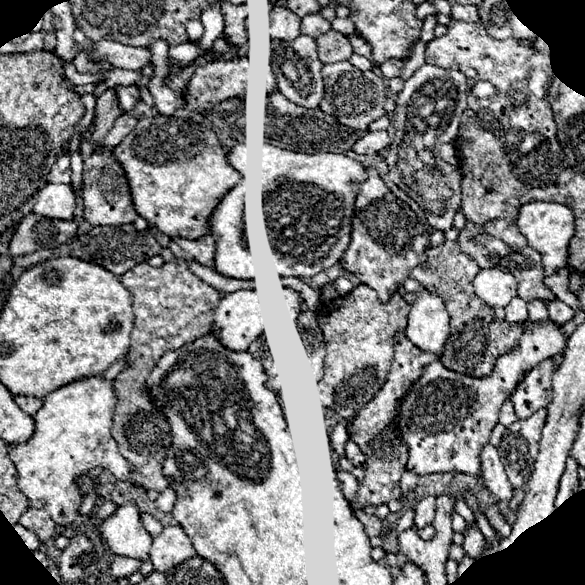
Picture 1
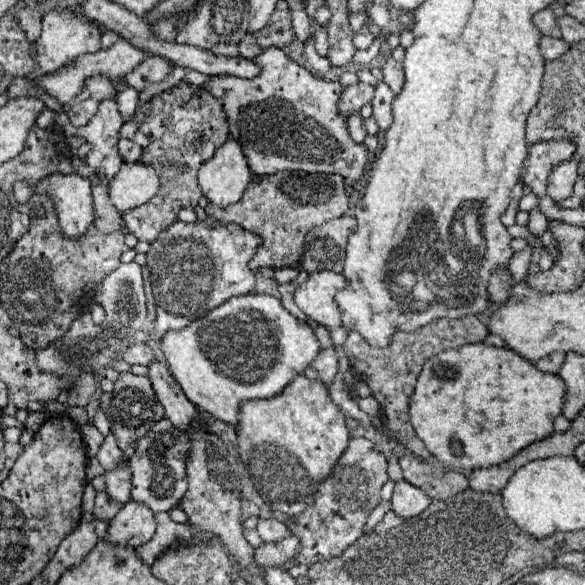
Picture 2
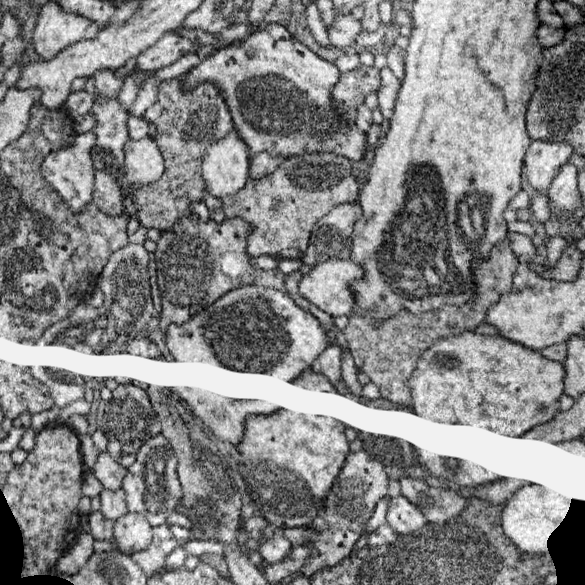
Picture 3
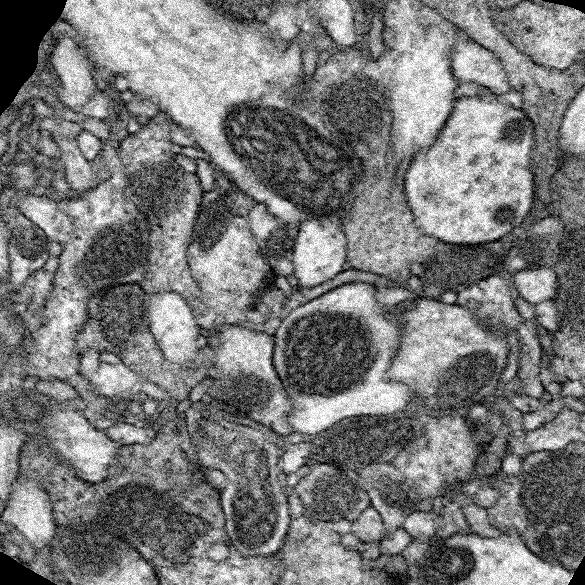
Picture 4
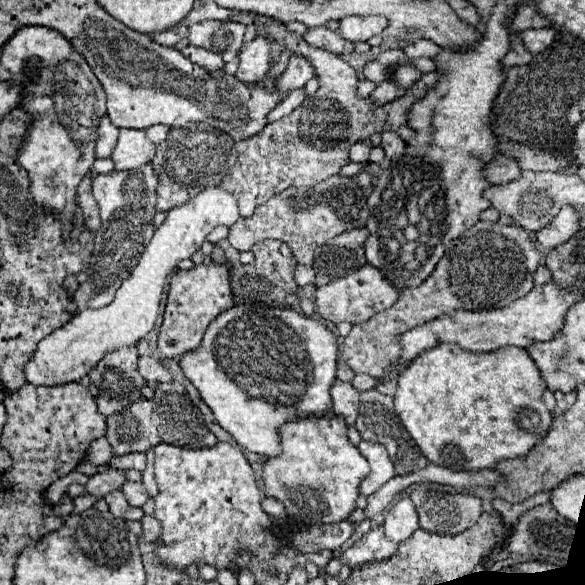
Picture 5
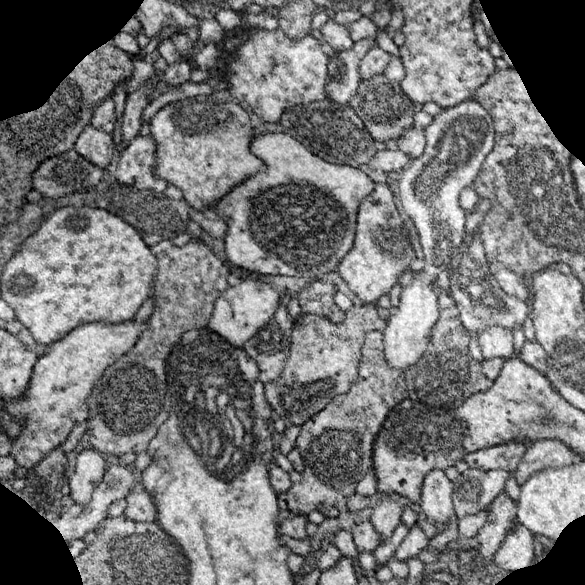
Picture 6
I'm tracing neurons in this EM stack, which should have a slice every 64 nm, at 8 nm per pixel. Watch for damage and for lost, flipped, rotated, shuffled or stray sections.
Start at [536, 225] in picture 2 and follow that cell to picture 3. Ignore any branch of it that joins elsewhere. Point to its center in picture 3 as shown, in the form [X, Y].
[540, 207]

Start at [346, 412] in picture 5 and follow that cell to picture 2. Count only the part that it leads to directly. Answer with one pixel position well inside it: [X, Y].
[325, 368]

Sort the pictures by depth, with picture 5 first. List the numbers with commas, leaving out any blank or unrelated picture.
5, 6, 4, 1, 3, 2

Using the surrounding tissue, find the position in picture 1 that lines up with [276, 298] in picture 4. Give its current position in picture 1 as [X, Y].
[323, 294]

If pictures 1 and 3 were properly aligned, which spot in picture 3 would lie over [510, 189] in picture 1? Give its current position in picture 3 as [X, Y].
[72, 223]

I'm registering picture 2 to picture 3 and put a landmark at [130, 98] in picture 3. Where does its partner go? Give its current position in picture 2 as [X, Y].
[126, 115]

